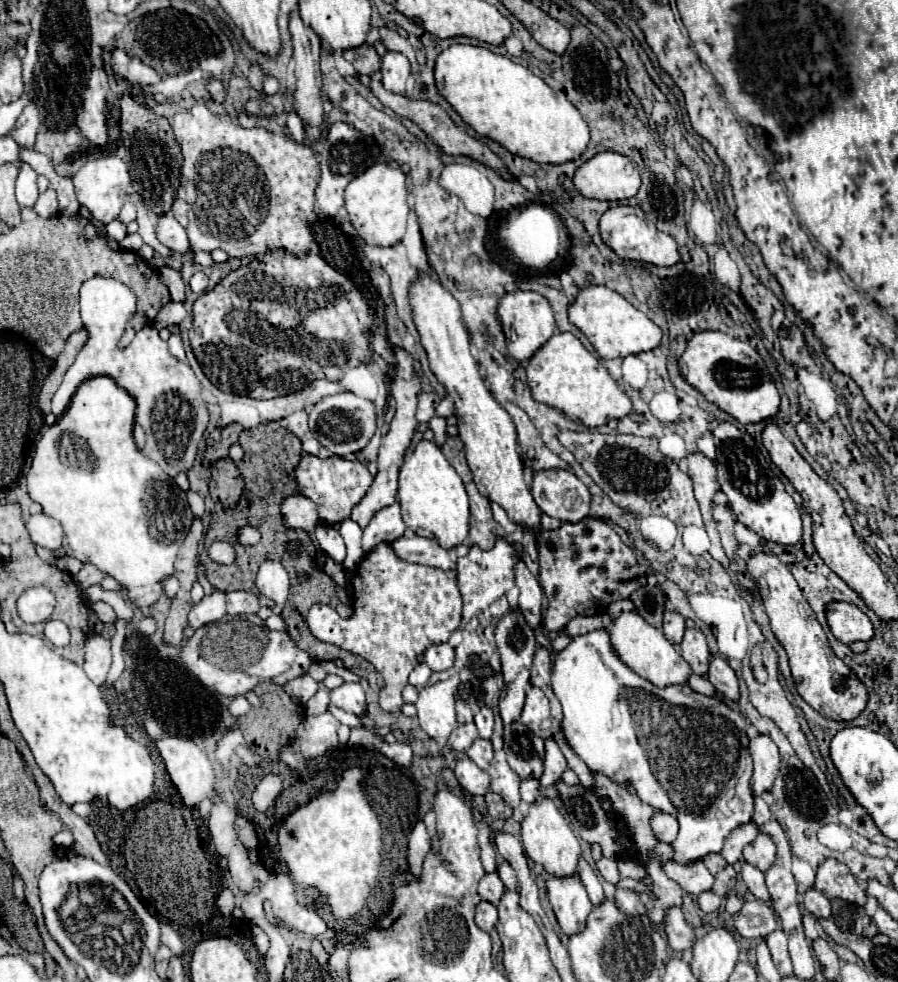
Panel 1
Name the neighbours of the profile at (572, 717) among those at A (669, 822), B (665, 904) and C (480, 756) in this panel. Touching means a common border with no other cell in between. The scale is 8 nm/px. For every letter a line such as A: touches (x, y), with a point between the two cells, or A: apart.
A: touches (676, 821)
B: touches (672, 851)
C: apart

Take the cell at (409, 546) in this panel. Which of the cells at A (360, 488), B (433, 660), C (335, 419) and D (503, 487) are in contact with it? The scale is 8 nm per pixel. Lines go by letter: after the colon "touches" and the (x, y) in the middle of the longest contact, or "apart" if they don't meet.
A: apart
B: apart
C: apart
D: apart

